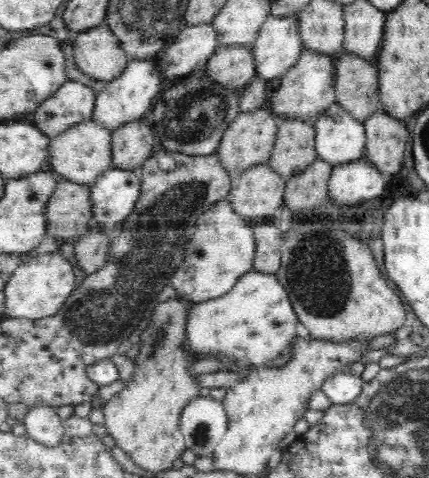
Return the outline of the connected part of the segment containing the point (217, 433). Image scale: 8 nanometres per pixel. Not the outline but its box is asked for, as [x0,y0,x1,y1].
[180,396,228,457]

